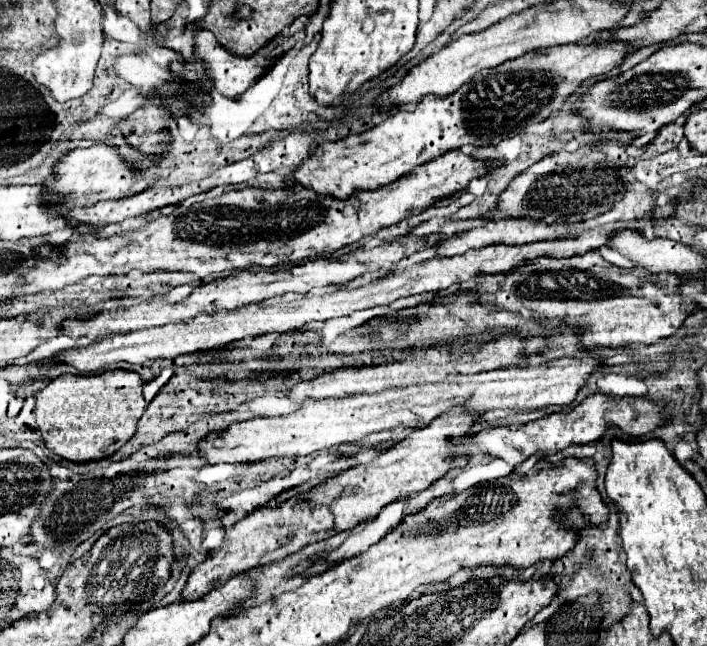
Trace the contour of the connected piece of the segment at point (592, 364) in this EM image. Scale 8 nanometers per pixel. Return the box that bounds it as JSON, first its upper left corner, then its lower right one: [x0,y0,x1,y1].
[199,355,603,465]

